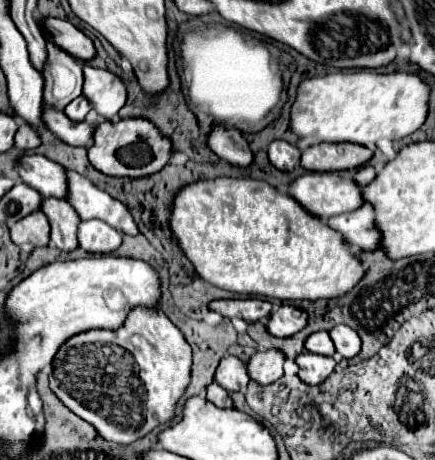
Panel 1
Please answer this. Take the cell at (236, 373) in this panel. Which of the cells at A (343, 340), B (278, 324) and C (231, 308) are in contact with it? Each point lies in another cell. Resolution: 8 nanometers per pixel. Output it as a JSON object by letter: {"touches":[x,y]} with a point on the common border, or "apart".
{"A":"apart","B":"apart","C":"apart"}

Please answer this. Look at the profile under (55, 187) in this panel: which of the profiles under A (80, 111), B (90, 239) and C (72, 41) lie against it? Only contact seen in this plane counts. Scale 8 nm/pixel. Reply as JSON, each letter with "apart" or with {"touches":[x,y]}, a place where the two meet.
{"A":"apart","B":"apart","C":"apart"}

